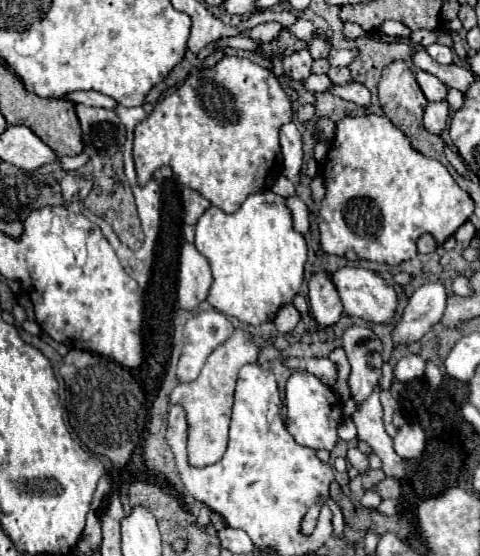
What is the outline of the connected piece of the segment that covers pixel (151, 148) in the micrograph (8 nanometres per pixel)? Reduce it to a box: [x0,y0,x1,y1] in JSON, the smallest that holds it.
[134,56,292,214]

